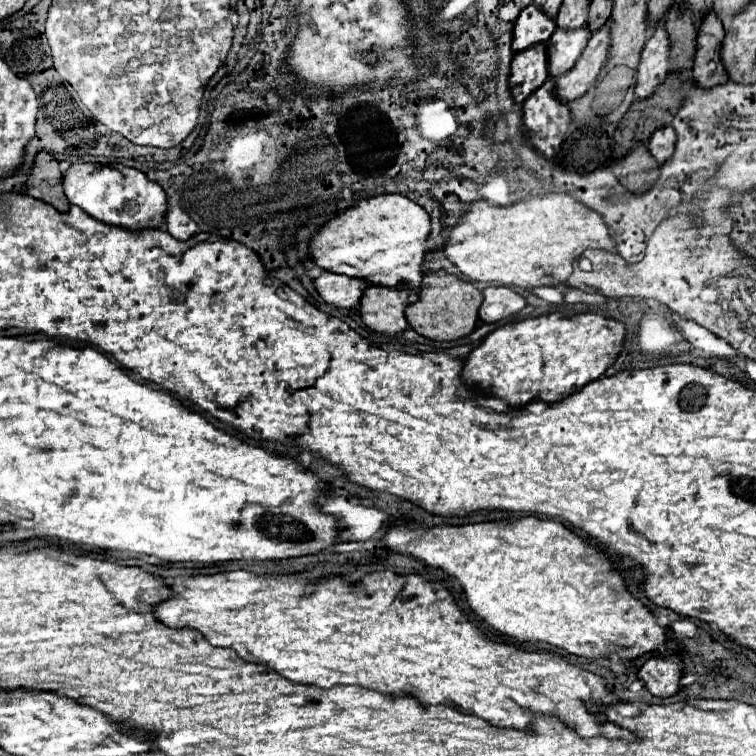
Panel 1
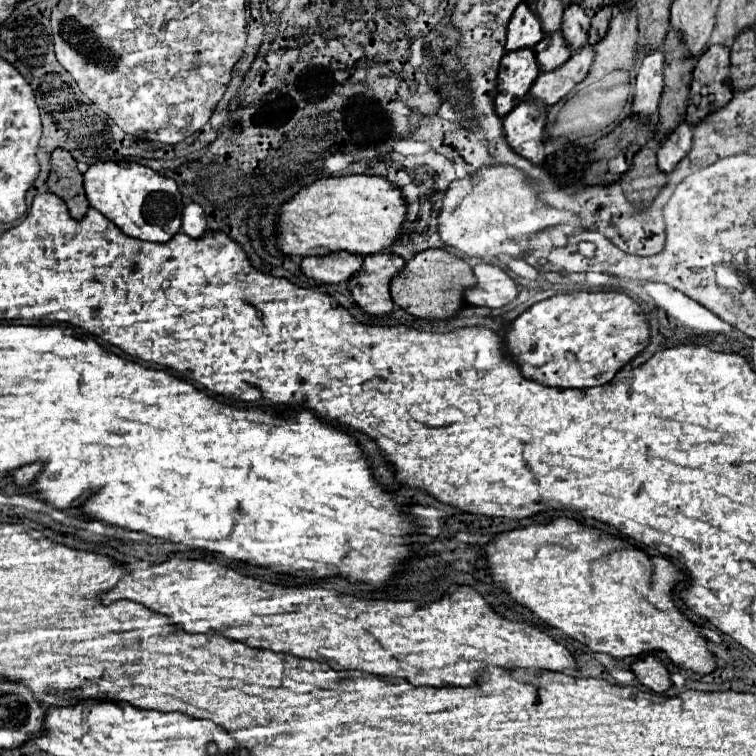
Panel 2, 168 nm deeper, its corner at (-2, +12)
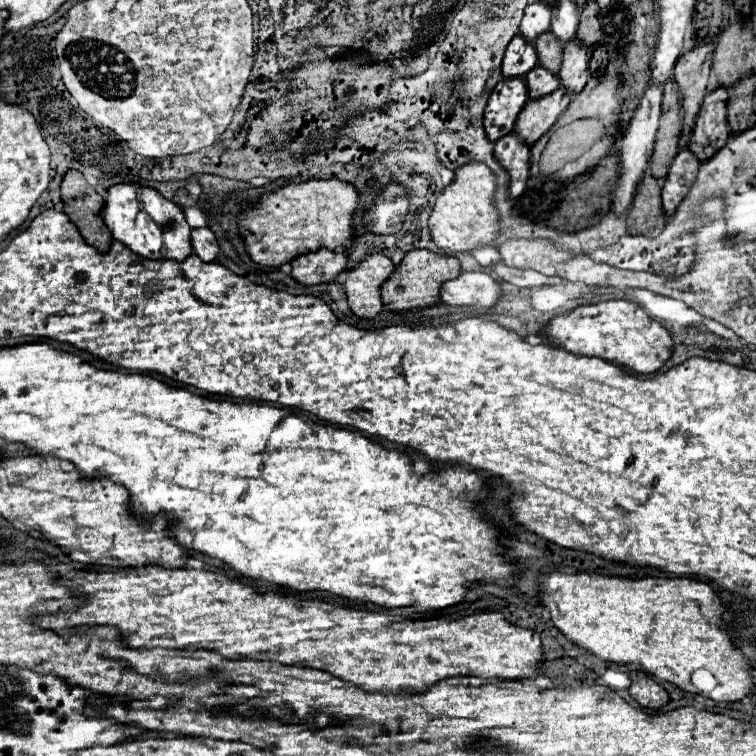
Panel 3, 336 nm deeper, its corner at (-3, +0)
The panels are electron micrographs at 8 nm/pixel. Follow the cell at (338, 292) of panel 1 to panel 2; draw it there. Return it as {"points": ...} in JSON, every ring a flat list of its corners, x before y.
{"points":[[334,252,328,256,306,256,302,258,302,272,308,278,326,284,344,284,350,276,362,266,360,256,352,256,350,252]]}

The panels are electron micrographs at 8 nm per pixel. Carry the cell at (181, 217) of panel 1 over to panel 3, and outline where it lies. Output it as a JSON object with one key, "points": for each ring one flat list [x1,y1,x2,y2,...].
{"points":[[209,226,193,228,193,230,191,230,191,244,193,244,193,252,195,252,203,262,215,260,217,252,219,252,217,238,215,238,215,234,213,234,213,230,211,230]]}

